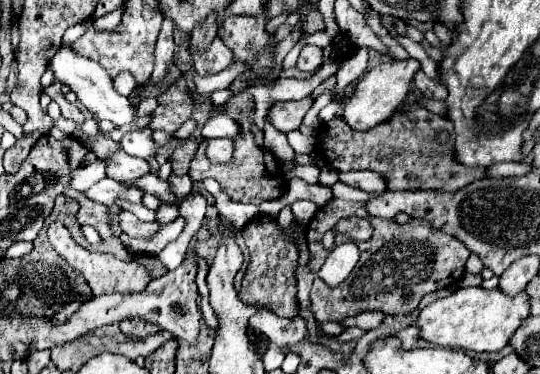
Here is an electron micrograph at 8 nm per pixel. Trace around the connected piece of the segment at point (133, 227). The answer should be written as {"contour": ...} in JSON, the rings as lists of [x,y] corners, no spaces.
{"contour":[[[121,211],[119,215],[113,217],[113,223],[119,225],[125,233],[129,233],[131,237],[153,237],[159,231],[157,223],[141,223],[133,213],[129,211]]]}

